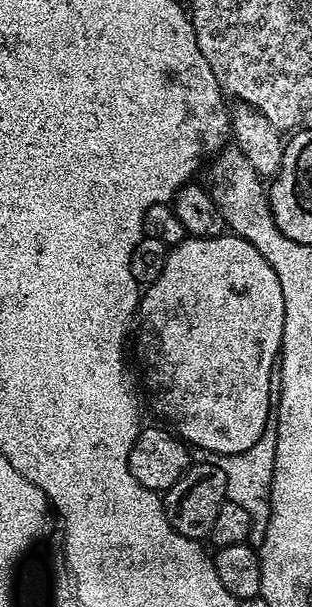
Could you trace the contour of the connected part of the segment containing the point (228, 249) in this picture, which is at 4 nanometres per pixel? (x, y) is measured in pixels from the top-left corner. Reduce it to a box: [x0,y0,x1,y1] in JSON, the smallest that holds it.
[137,232,284,456]

